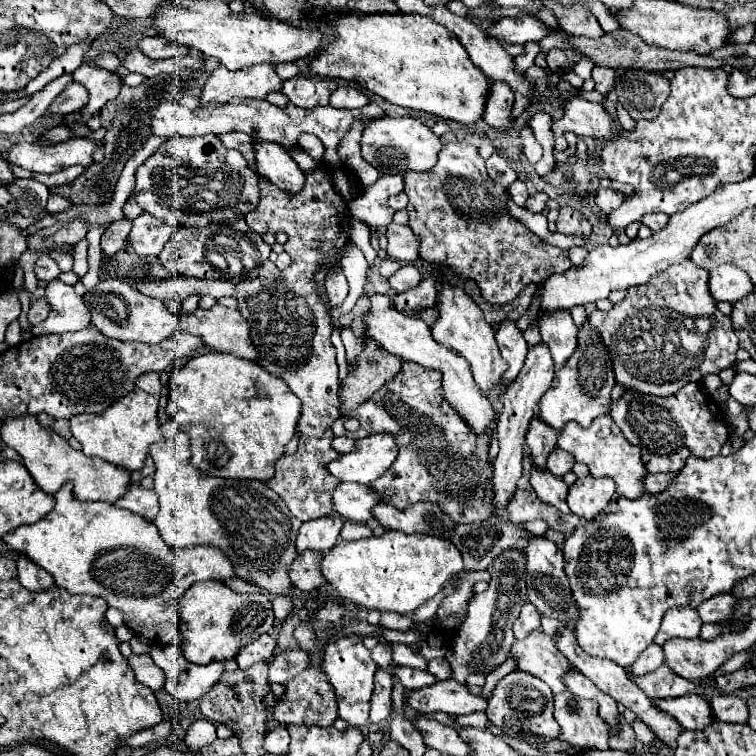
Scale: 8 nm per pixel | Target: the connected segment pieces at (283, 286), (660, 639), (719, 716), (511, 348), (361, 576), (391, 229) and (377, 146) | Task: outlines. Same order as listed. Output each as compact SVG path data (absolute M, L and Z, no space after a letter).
M321 165L315 173L305 175L305 187L297 195L287 195L271 181L261 181L259 205L247 213L245 221L251 231L257 231L260 235L268 231L283 231L289 235L285 251L291 255L293 263L285 271L261 271L257 279L247 279L237 285L231 281L209 283L205 279L177 275L173 279L149 281L147 285L133 283L133 287L155 299L175 299L177 295L183 301L193 293L237 297L239 311L251 327L251 341L255 349L259 349L257 363L271 375L281 377L303 403L303 413L299 419L299 445L293 455L285 455L277 461L275 475L267 481L267 487L287 501L289 511L297 519L309 521L333 513L331 493L339 481L327 473L327 461L335 461L341 455L331 447L335 437L331 423L339 417L341 405L335 347L331 343L331 325L325 305L317 297L313 285L313 273L319 267L331 267L331 263L337 263L339 253L349 241L351 213L347 213L347 203L331 185L331 171Z
M687 607L687 609L669 609L661 621L659 633L655 635L655 645L663 645L665 641L673 639L673 637L699 637L699 629L701 629L701 619L697 615L695 609Z
M715 695L709 699L713 715L717 721L723 723L747 723L749 717L749 709L745 699L741 699L739 695Z
M507 321L507 323L501 323L497 333L495 333L495 339L499 343L499 349L501 349L501 357L505 359L505 363L509 365L507 371L503 373L501 377L501 389L505 391L509 385L515 383L515 379L519 377L521 369L523 369L523 363L527 359L527 351L529 351L529 345L527 341L523 339L523 333L515 327L515 323Z
M385 531L379 537L351 543L341 541L325 553L321 563L323 577L343 599L367 609L403 615L435 597L461 569L463 555L459 555L453 541L433 535L407 535L401 531Z
M389 223L387 225L387 255L397 261L415 261L417 259L417 239L407 225Z
M381 117L367 125L361 137L361 155L383 175L403 175L407 171L427 171L435 165L441 149L439 137L415 117Z

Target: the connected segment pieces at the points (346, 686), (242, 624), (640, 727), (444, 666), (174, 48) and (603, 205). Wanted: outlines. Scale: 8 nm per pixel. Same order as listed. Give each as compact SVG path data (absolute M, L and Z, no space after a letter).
M349 635L327 645L321 667L335 689L337 705L339 705L339 711L337 711L339 719L347 721L351 727L359 727L359 729L365 727L369 721L369 701L373 693L373 679L375 679L377 663L371 659L371 653L365 649L361 637Z
M213 579L197 581L197 585L191 585L185 591L185 597L179 599L179 617L183 655L187 655L187 661L197 665L209 665L211 661L225 663L227 659L233 659L235 653L243 649L243 645L249 645L263 633L269 633L275 623L271 601L263 593L249 591L241 595L231 591L223 583L215 583Z
M635 719L635 723L633 723L633 731L635 731L637 739L639 739L643 745L653 745L653 741L655 741L655 733L653 733L641 719Z
M431 659L427 669L437 677L437 679L447 679L449 675L449 663L445 659Z
M145 37L139 41L137 45L141 49L141 53L145 53L151 59L165 59L165 57L185 57L187 55L187 47L183 45L171 45L167 39L163 37Z
M599 189L599 191L593 195L593 199L595 199L597 207L599 207L605 215L609 215L609 213L615 211L617 207L621 207L621 203L625 201L625 195L619 193L619 191L615 191L615 189Z

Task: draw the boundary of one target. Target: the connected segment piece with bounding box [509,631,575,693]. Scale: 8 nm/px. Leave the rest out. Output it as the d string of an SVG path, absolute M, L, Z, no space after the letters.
M533 631L521 641L515 641L511 647L511 657L517 657L517 667L525 673L531 673L545 681L553 693L567 691L563 677L575 667L559 653L555 647L559 635L545 635L543 631Z

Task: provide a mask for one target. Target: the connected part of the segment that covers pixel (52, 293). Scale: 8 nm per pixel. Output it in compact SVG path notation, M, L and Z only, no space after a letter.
M59 279L49 281L45 289L45 299L53 307L53 311L47 317L47 321L31 329L33 335L81 331L87 325L91 325L91 313L87 313L87 305L83 305L83 297L75 295L71 285L65 285Z

